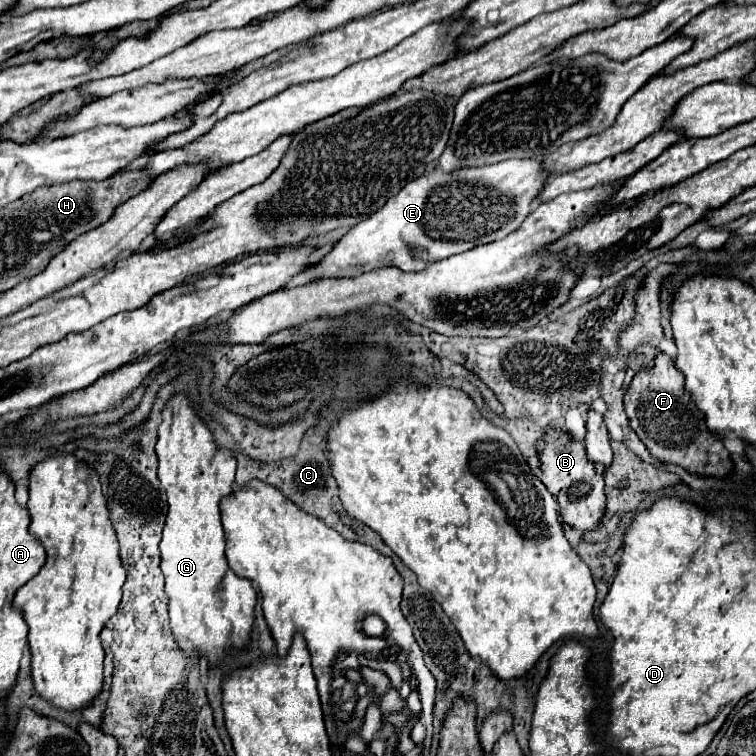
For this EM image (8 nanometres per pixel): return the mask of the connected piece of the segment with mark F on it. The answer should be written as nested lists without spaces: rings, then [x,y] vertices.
[[[658,353],[652,367],[636,371],[632,383],[624,393],[624,411],[630,427],[636,431],[640,441],[658,461],[670,461],[684,467],[688,473],[722,477],[732,469],[730,455],[704,421],[704,413],[692,403],[690,393],[684,389],[684,375],[674,367],[674,361],[666,353]]]

